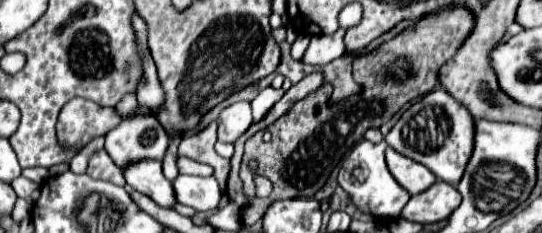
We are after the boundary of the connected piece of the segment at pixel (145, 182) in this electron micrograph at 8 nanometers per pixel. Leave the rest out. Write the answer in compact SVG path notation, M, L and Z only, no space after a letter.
M153 159L135 163L135 167L127 167L127 171L123 171L123 175L131 189L151 197L159 207L173 209L177 205L173 185L171 185L171 181L165 179L165 175L161 171L161 163L155 163Z

